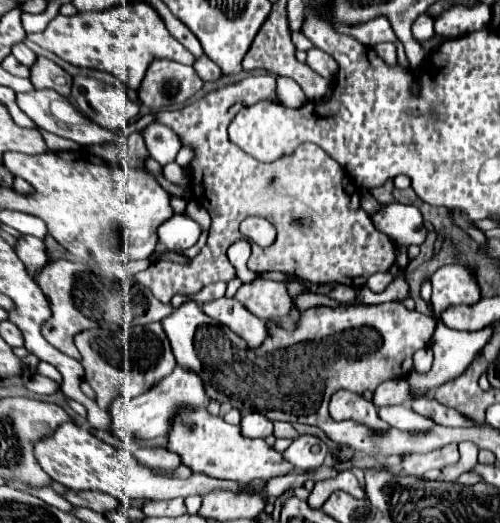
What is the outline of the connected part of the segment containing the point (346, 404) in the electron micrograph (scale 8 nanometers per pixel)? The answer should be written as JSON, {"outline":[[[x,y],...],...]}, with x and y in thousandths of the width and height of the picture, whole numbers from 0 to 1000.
{"outline":[[[674,748],[662,759],[658,793],[670,805],[690,805],[690,801],[714,805],[730,816],[742,816],[746,824],[774,824],[778,820],[778,813],[758,801],[754,778],[742,767],[726,763],[726,755],[714,755],[702,748]]]}

